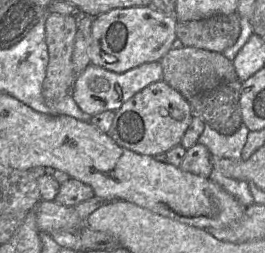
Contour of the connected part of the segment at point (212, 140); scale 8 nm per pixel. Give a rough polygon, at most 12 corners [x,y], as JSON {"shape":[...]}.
{"shape":[[243,123],[231,135],[209,124],[198,139],[215,160],[239,160],[249,129]]}

